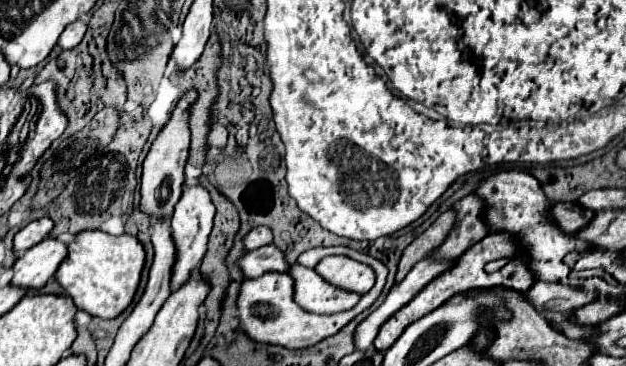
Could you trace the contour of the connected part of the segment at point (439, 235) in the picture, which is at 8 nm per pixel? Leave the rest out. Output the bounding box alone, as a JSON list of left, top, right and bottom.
[395,209,455,285]

